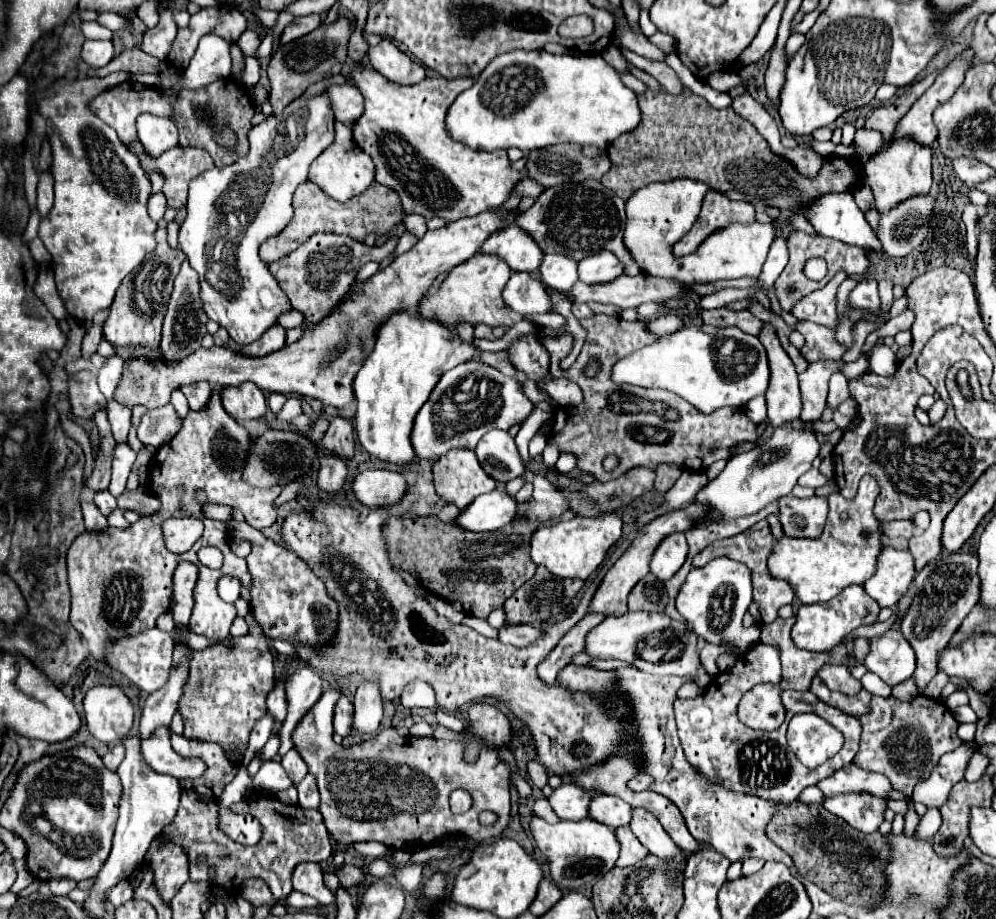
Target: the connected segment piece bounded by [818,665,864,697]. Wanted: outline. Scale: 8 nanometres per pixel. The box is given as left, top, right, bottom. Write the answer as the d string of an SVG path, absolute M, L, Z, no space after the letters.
M826 665L824 669L820 669L818 675L832 691L840 691L848 697L854 697L864 689L862 683L856 681L854 677L850 677L850 671L842 665Z

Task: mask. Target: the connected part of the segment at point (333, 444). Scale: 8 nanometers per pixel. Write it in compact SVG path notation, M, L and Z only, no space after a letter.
M334 417L330 421L330 427L322 439L322 447L340 459L352 459L354 457L354 427L350 419Z

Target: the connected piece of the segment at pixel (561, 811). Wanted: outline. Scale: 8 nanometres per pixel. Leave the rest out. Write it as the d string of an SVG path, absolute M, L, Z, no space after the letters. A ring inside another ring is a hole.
M566 783L566 785L560 785L558 789L554 789L554 793L550 795L548 801L560 819L580 821L580 819L588 817L590 799L592 797L588 791L584 791L584 787L580 787L576 783Z

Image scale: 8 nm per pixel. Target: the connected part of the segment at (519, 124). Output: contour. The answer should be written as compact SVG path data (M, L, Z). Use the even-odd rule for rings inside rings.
M510 51L498 55L480 73L474 85L456 97L446 117L446 129L456 141L482 151L496 151L510 147L516 147L520 151L532 151L558 143L606 147L620 135L634 131L638 123L640 123L640 109L636 93L622 83L620 73L614 67L610 67L600 55L572 57L572 55L552 55L546 51Z

